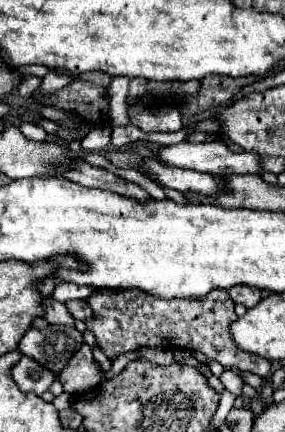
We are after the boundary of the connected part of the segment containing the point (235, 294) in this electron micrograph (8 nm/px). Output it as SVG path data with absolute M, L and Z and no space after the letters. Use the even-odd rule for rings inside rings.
M234 286L234 288L228 290L228 294L230 294L230 298L234 302L244 304L246 308L256 306L260 302L260 298L262 298L262 292L258 288L252 288L252 286Z

